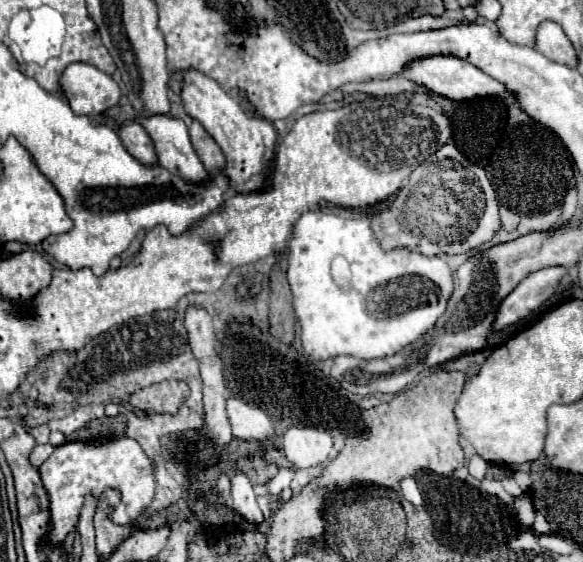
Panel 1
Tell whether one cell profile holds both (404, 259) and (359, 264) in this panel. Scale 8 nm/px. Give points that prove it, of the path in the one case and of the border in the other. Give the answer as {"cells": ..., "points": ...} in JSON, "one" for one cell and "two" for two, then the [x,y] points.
{"cells":"one","points":[[374,276],[362,273]]}

